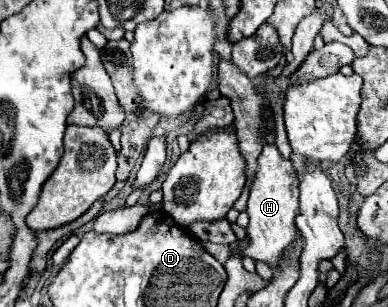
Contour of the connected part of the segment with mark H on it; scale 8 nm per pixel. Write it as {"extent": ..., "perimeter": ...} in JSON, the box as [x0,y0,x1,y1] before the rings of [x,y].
{"extent":[241,144,299,266],"perimeter":[[[267,144],[263,146],[263,152],[259,156],[259,170],[251,186],[249,202],[247,202],[247,214],[249,214],[249,226],[247,226],[247,236],[249,236],[249,246],[241,252],[243,256],[251,256],[253,260],[263,260],[269,266],[279,266],[283,260],[281,254],[287,250],[293,240],[297,240],[299,232],[295,228],[295,216],[297,216],[297,170],[291,160],[285,160],[277,146]]]}

